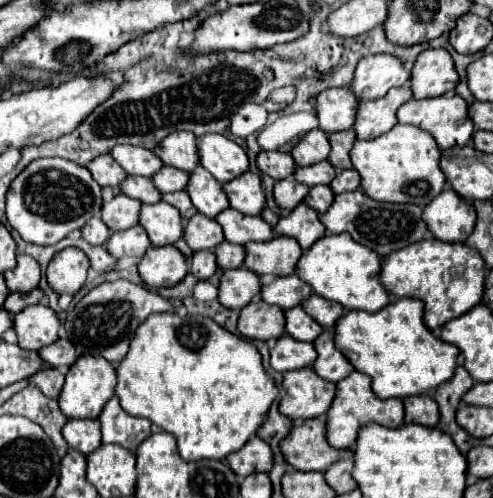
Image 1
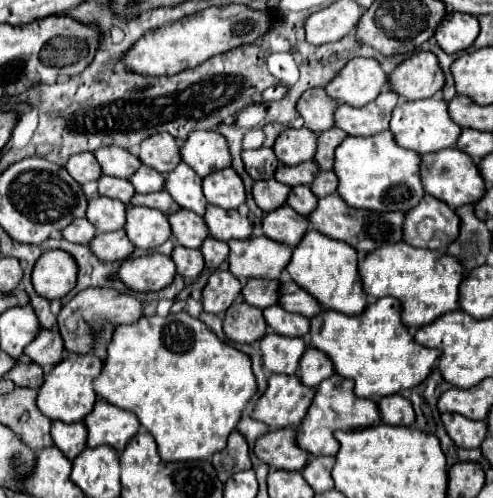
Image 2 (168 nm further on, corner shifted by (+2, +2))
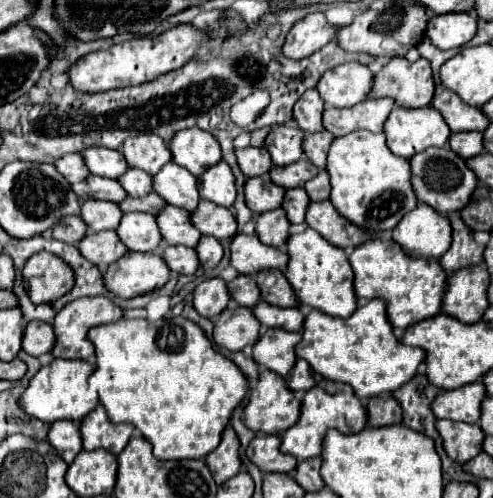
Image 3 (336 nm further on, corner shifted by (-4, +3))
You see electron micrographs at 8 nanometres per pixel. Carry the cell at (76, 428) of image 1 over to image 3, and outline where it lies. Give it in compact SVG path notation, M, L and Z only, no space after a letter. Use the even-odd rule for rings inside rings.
M52 422L48 430L48 442L58 450L66 464L70 464L82 450L82 438L74 422Z

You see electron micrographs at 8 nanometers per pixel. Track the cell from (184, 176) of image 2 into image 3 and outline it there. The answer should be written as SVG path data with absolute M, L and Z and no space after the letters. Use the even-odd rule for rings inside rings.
M174 162L164 164L164 168L152 176L152 190L166 204L184 208L188 212L196 210L200 200L196 190L196 178L188 170L182 170L182 166L176 166Z

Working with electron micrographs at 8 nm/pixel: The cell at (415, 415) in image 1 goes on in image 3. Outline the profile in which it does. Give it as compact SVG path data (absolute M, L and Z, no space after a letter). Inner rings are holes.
M376 396L366 402L366 416L370 426L390 426L402 422L402 410L398 410L398 402L390 396Z

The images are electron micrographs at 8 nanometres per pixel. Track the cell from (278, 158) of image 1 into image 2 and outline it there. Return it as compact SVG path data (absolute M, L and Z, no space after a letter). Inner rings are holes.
M260 147L254 151L242 151L242 161L252 179L272 179L276 173L276 167L280 165L278 157L272 149Z

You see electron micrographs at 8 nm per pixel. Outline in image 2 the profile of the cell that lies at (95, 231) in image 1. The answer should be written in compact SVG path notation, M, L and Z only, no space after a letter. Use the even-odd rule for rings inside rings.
M84 217L84 219L74 219L64 231L62 231L64 239L68 239L70 243L80 243L80 245L88 245L94 237L96 237L96 227Z

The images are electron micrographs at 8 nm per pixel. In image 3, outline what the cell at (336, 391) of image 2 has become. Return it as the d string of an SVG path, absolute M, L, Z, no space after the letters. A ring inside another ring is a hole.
M322 380L304 394L300 418L294 426L290 426L282 434L280 450L282 454L294 456L296 460L306 460L322 452L322 434L326 434L326 430L336 428L342 434L354 434L362 430L364 426L366 426L366 410L362 410L362 402L354 398L354 392L350 390L350 386L340 384L340 382Z

